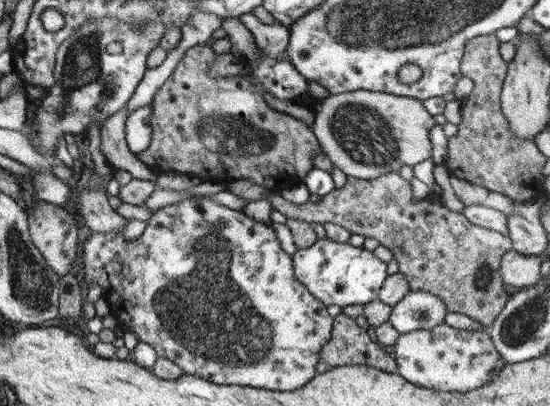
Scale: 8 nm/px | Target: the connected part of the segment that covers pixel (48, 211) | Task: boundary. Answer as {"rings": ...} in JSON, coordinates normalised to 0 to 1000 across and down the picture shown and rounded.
{"rings":[[[64,495],[62,505],[49,512],[38,505],[51,534],[53,579],[65,613],[76,623],[87,655],[111,682],[122,677],[142,628],[144,549],[122,512],[91,502],[84,495]]]}

